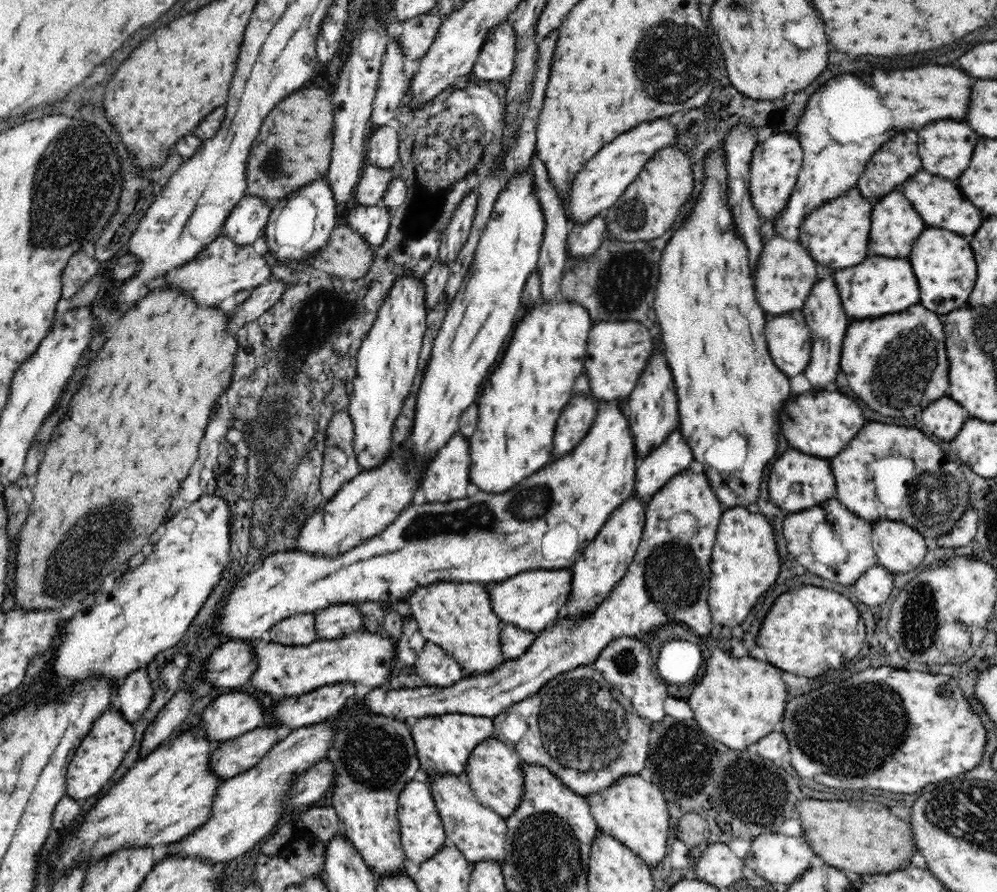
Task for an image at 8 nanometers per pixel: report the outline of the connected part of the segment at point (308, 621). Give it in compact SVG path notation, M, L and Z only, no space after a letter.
M315 614L290 616L268 630L273 643L284 646L308 646L316 636Z

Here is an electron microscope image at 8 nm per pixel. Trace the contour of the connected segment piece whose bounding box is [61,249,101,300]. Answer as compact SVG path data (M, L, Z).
M80 249L75 252L67 262L62 273L62 292L61 298L72 298L90 278L98 274L100 261L91 258Z

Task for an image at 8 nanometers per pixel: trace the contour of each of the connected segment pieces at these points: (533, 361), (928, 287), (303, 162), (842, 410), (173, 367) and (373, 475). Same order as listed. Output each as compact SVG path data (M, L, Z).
M550 300L528 311L514 328L497 367L489 376L478 402L479 417L470 445L469 479L479 490L488 494L502 494L528 478L532 470L548 465L552 458L552 446L556 422L568 404L578 376L584 372L588 336L593 322L588 311L577 302Z
M938 228L924 230L916 240L910 254L910 264L920 284L920 304L924 308L936 314L948 314L968 305L977 277L977 262L970 246L969 238Z
M302 88L282 100L264 118L247 162L246 192L249 195L266 202L282 201L303 186L326 176L335 126L331 98L322 88Z
M808 390L802 394L791 393L788 402L784 402L784 410L780 414L782 432L786 440L804 454L834 458L840 454L848 442L862 430L864 416L858 404L840 392L814 392Z
M160 284L142 297L134 306L128 308L121 319L112 328L109 338L98 354L88 366L88 378L81 382L77 393L71 398L67 406L68 410L63 416L64 420L58 424L58 428L52 434L52 440L44 452L36 486L34 486L34 500L30 504L30 514L26 518L26 524L16 538L18 554L16 554L16 584L15 598L18 601L17 609L22 611L56 610L69 606L72 602L82 602L90 594L100 590L102 580L112 575L116 566L128 563L131 556L140 551L144 545L150 542L150 534L156 532L156 528L162 524L166 512L170 508L172 498L177 494L180 484L188 476L192 464L198 458L198 443L204 436L204 430L210 420L212 404L216 402L218 394L230 384L232 380L232 368L234 368L234 354L236 354L236 340L228 330L227 313L220 308L200 308L192 302L192 298L184 296L184 292L177 288L170 288Z
M400 446L377 468L361 470L350 482L347 482L327 501L323 510L315 509L314 514L306 518L298 532L298 552L320 554L327 558L336 558L348 550L378 536L386 527L413 502L414 494L421 484L422 471L416 469L418 461L410 457Z

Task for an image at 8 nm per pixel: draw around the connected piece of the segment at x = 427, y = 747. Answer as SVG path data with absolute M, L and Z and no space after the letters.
M442 714L442 716L426 716L409 723L411 735L415 740L417 757L421 766L421 772L425 776L434 774L455 774L464 782L466 764L472 754L472 750L488 738L495 736L493 719L484 716L470 716L469 714Z

